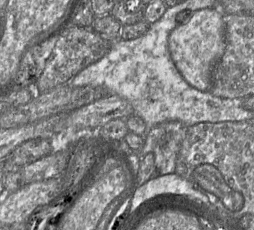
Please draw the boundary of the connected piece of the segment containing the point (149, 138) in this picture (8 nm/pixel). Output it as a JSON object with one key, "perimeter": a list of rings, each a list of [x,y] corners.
{"perimeter":[[[178,121],[159,123],[148,132],[146,126],[144,145],[140,152],[134,153],[140,157],[152,153],[160,176],[175,173],[177,155],[187,129],[188,127]]]}

